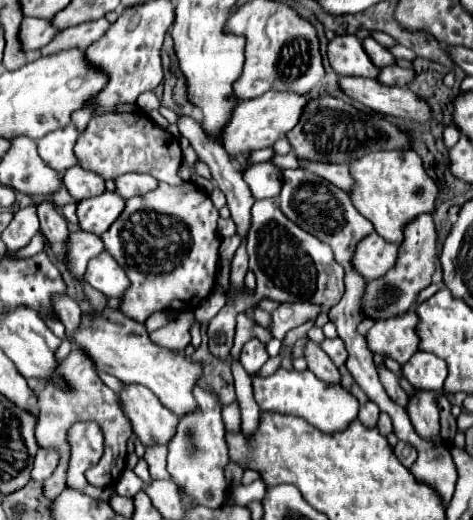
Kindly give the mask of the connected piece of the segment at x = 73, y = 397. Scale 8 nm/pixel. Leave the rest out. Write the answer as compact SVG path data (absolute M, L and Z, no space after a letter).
M73 349L71 355L59 365L57 375L61 375L61 381L63 381L65 387L57 387L55 381L49 379L49 383L45 383L45 387L37 393L37 399L39 399L39 415L37 415L37 425L35 425L37 445L41 449L53 447L61 455L61 461L59 461L57 469L53 471L53 475L43 481L43 495L47 499L55 499L65 487L65 471L67 471L67 461L69 461L67 429L75 421L99 421L103 433L107 433L107 449L105 449L101 461L87 471L87 481L93 487L99 487L99 489L113 487L117 483L117 479L121 477L121 473L125 471L125 467L127 467L127 463L125 463L127 461L125 443L133 435L131 423L121 413L119 403L117 403L117 395L101 383L101 379L95 373L93 361L83 351Z

